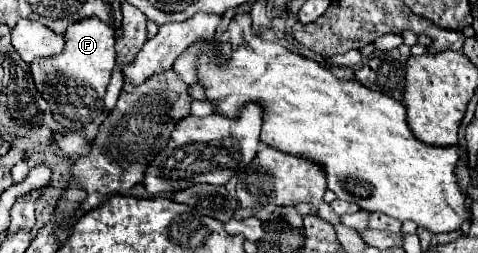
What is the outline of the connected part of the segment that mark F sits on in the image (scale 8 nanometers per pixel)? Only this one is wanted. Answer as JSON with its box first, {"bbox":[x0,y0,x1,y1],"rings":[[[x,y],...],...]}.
{"bbox":[32,17,116,129],"rings":[[[96,17],[72,23],[64,35],[66,45],[60,55],[40,57],[32,61],[32,77],[36,89],[50,103],[54,119],[68,129],[92,123],[104,107],[104,93],[116,63],[114,31]]]}

